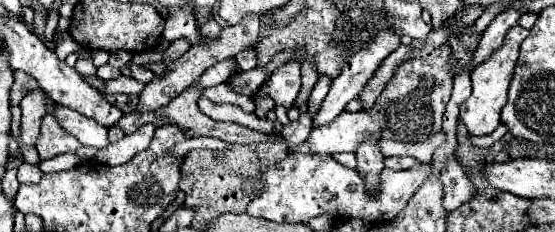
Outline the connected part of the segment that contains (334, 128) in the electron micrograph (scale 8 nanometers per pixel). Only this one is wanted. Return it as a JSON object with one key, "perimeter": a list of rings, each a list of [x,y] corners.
{"perimeter":[[[444,44],[438,50],[430,52],[426,58],[412,58],[410,62],[402,62],[402,66],[398,66],[394,72],[394,78],[390,78],[368,112],[342,112],[326,126],[316,126],[308,138],[310,154],[332,156],[336,152],[354,152],[358,144],[370,136],[390,138],[398,142],[422,142],[438,134],[442,130],[446,102],[452,94],[452,72],[448,66],[450,58],[452,48]]]}

